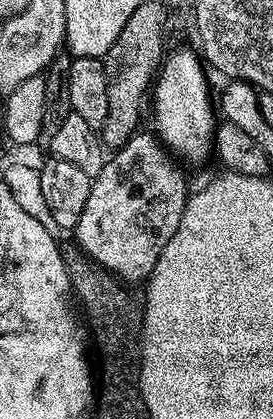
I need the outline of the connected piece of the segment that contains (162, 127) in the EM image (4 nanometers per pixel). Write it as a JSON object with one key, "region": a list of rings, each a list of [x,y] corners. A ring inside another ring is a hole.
{"region":[[[193,48],[191,49],[178,49],[171,57],[169,54],[163,60],[160,72],[152,85],[153,132],[175,158],[183,162],[202,161],[209,153],[211,156],[216,128],[214,113],[210,110],[210,85],[206,82],[207,70],[204,68],[203,58]]]}

